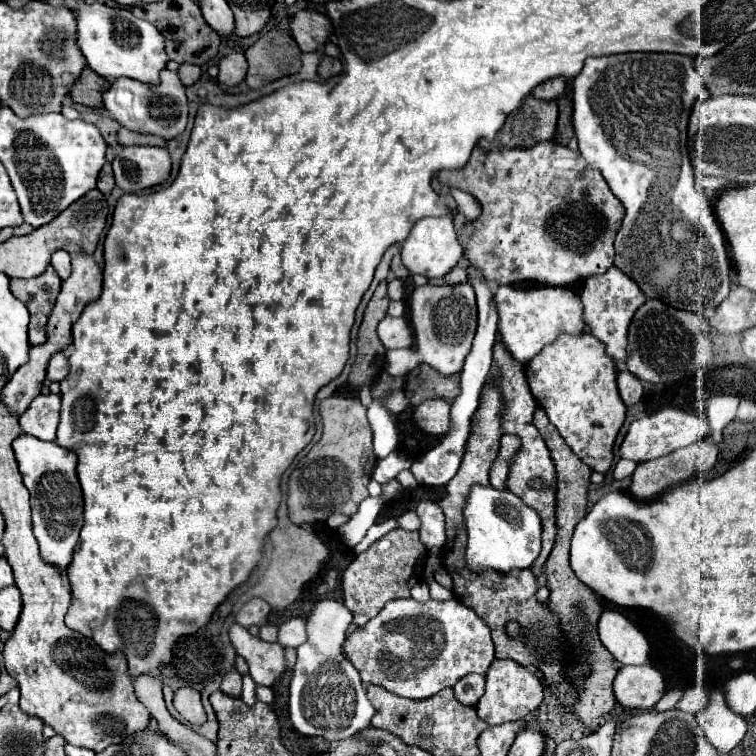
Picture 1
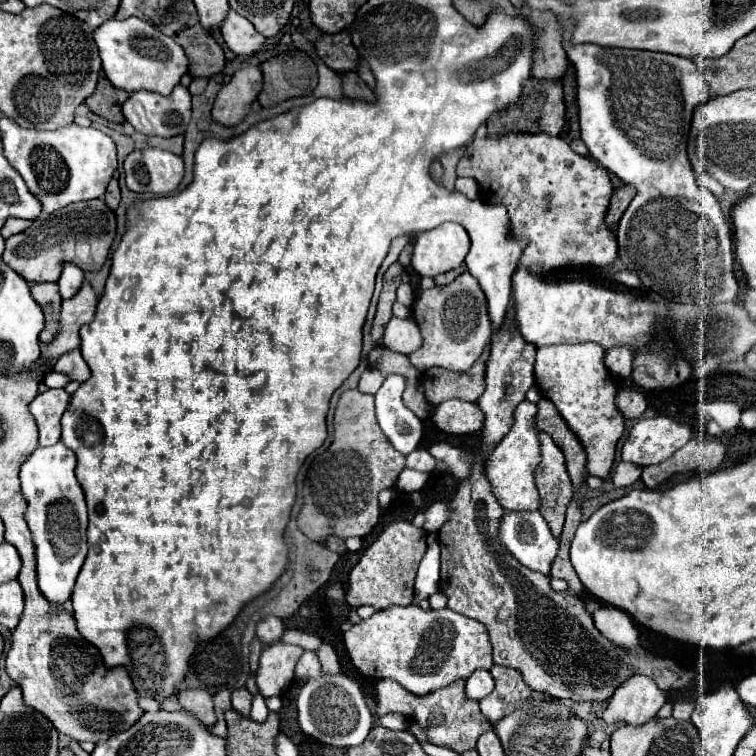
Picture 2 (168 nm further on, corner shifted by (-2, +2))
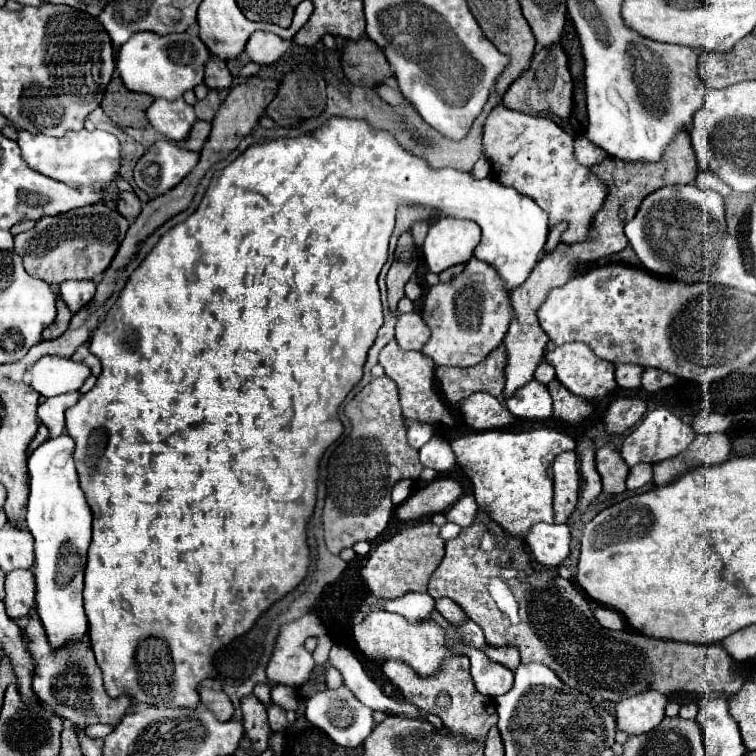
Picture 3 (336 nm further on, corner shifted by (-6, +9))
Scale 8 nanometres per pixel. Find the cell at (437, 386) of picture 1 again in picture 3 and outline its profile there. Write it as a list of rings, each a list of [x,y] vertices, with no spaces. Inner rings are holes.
[[[497,346],[485,360],[471,368],[449,368],[437,366],[435,378],[451,404],[457,404],[473,392],[487,392],[491,396],[501,396],[503,392],[503,366],[505,348]]]

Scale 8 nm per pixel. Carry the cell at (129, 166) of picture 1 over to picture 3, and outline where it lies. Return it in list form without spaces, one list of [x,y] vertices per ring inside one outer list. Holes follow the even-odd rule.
[[[157,140],[133,170],[135,184],[155,198],[177,186],[199,162],[199,154],[179,148],[167,140]]]

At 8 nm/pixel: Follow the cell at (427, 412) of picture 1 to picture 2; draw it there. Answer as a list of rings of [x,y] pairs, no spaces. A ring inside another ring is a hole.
[[[451,399],[451,401],[445,401],[443,405],[433,407],[431,419],[445,433],[467,435],[467,433],[477,433],[479,429],[483,429],[485,415],[477,403]]]

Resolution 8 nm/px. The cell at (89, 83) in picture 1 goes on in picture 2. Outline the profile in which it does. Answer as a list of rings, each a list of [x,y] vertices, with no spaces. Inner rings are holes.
[[[101,79],[97,83],[97,89],[95,89],[95,95],[91,95],[91,99],[87,99],[87,107],[99,115],[99,117],[105,117],[107,121],[113,121],[113,123],[123,123],[125,117],[123,117],[123,111],[121,111],[121,105],[129,99],[129,93],[127,91],[121,91],[117,87],[113,87],[107,79]]]

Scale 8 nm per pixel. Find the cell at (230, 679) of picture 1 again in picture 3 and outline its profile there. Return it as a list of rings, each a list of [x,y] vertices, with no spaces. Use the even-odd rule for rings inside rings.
[[[245,696],[241,700],[241,710],[243,710],[243,728],[245,734],[251,738],[253,752],[261,754],[267,748],[267,738],[271,734],[269,722],[267,722],[267,708],[257,700],[257,696]]]

